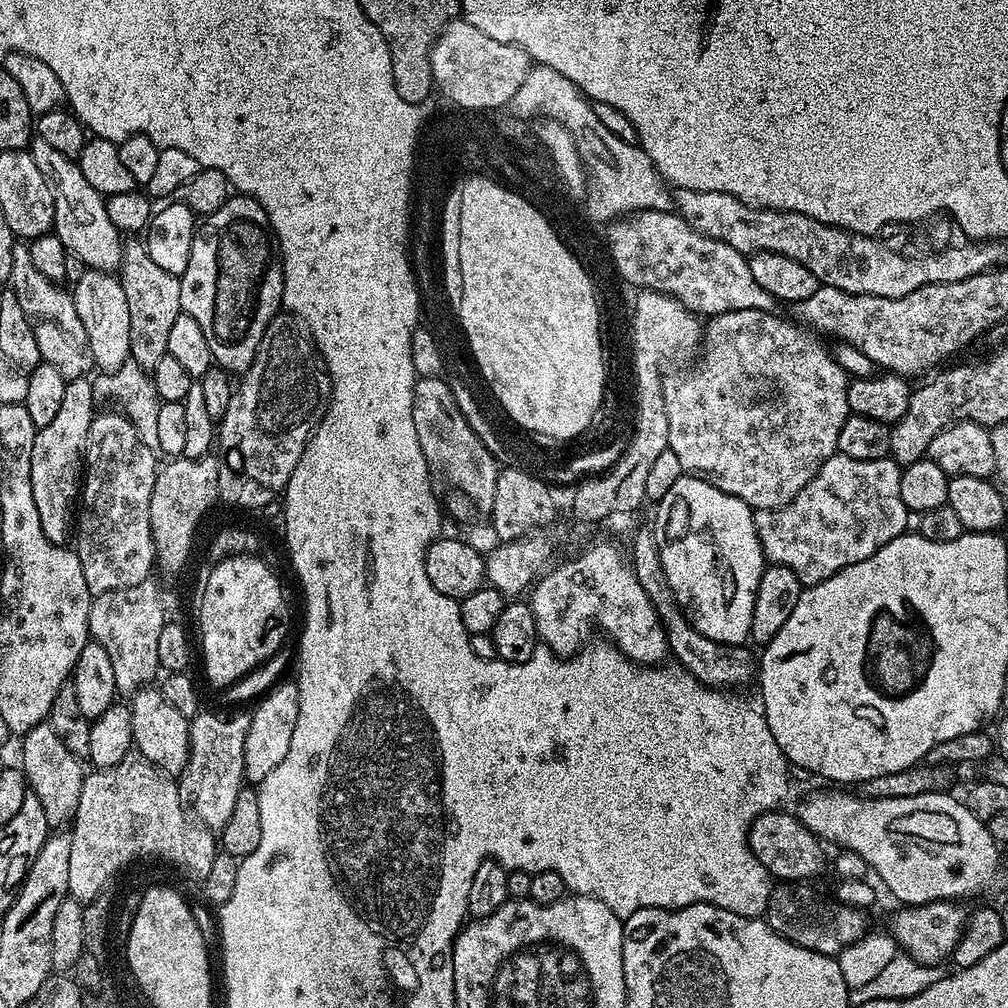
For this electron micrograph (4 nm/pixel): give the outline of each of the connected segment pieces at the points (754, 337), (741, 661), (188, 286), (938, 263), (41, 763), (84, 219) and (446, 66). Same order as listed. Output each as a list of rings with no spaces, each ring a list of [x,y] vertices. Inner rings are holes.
[[[738,310],[727,312],[721,316],[711,317],[707,321],[708,329],[702,332],[702,351],[704,357],[697,368],[689,372],[677,371],[675,374],[664,376],[664,405],[666,406],[666,418],[669,419],[668,448],[674,454],[678,454],[678,462],[682,462],[682,470],[685,474],[696,476],[699,480],[710,482],[718,486],[726,494],[734,494],[734,498],[742,498],[754,510],[773,509],[786,506],[800,494],[801,490],[816,479],[818,470],[831,456],[837,455],[838,433],[849,416],[848,410],[848,385],[850,377],[847,372],[838,366],[835,355],[828,352],[807,332],[796,324],[776,316],[775,311],[763,312],[762,310]]]
[[[651,527],[637,530],[636,537],[632,540],[630,563],[638,578],[638,586],[642,586],[642,590],[646,590],[646,598],[650,598],[650,602],[658,614],[660,624],[664,627],[664,633],[668,639],[669,653],[673,657],[677,656],[675,659],[678,661],[679,667],[685,668],[707,688],[740,690],[743,684],[748,684],[751,680],[753,683],[758,672],[757,657],[754,652],[752,656],[751,652],[753,649],[744,644],[719,644],[706,638],[706,634],[698,634],[698,630],[692,628],[680,607],[676,605],[674,590],[670,590],[670,582],[666,582],[666,574],[662,570],[660,547],[656,541],[655,531]]]
[[[229,195],[220,209],[203,217],[202,223],[196,229],[194,246],[190,250],[190,262],[184,273],[179,276],[180,307],[183,315],[194,318],[194,322],[202,326],[204,333],[209,336],[213,361],[229,374],[243,374],[248,371],[248,367],[254,362],[254,354],[258,350],[266,326],[284,303],[284,269],[268,264],[270,232],[267,224],[266,210],[253,196]],[[263,272],[264,300],[256,300],[256,295],[260,292],[260,275]]]
[[[768,208],[768,252],[782,254],[786,258],[795,257],[810,274],[825,288],[837,288],[846,290],[850,294],[866,294],[867,296],[877,296],[878,298],[902,298],[906,294],[914,294],[927,284],[949,284],[965,280],[971,276],[977,276],[989,271],[988,264],[988,243],[970,242],[964,240],[961,244],[951,243],[942,254],[937,256],[923,254],[924,256],[908,256],[904,252],[895,253],[887,245],[873,243],[873,240],[865,238],[861,232],[850,232],[846,228],[839,228],[826,222],[818,222],[806,214],[797,212],[776,212],[773,208]]]
[[[45,722],[34,726],[30,731],[23,733],[24,761],[22,767],[24,776],[28,779],[31,795],[42,802],[42,810],[46,813],[46,822],[49,829],[60,830],[71,825],[76,819],[78,798],[82,794],[82,782],[86,775],[81,757],[70,754],[66,750],[66,742],[54,734],[51,724]]]
[[[33,139],[30,153],[45,176],[54,181],[54,234],[60,239],[62,246],[69,253],[82,258],[88,270],[115,273],[120,267],[122,233],[116,229],[114,222],[110,222],[110,214],[106,214],[105,197],[98,190],[94,190],[94,186],[86,182],[86,178],[82,178],[82,170],[75,159],[58,153],[49,142]]]
[[[463,18],[449,21],[432,47],[436,50],[433,57],[436,76],[439,76],[444,91],[460,104],[488,105],[507,100],[534,65],[526,50],[513,44],[494,42],[490,34],[482,34],[478,26]]]

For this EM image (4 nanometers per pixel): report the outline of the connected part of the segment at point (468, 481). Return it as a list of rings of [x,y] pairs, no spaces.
[[[414,416],[414,430],[418,430],[418,442],[422,446],[429,469],[436,471],[437,468],[438,471],[444,472],[445,478],[471,501],[474,508],[484,514],[491,513],[494,486],[498,486],[498,474],[502,465],[471,428],[466,416],[460,420]]]

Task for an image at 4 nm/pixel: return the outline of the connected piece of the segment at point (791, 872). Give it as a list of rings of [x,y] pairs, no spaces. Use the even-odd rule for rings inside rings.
[[[785,810],[763,812],[748,831],[748,845],[758,858],[761,866],[768,871],[769,876],[780,882],[808,882],[824,868],[824,852],[820,837],[806,827],[799,815],[792,816]]]

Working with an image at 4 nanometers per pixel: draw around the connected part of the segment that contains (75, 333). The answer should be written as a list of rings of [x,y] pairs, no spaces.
[[[18,242],[14,246],[14,266],[10,270],[8,284],[30,322],[30,330],[34,330],[41,361],[54,366],[54,370],[59,370],[67,381],[87,377],[88,371],[94,368],[90,338],[86,338],[86,326],[82,326],[82,318],[78,318],[72,292],[60,288],[64,286],[46,278],[46,274],[30,262],[27,243]]]

